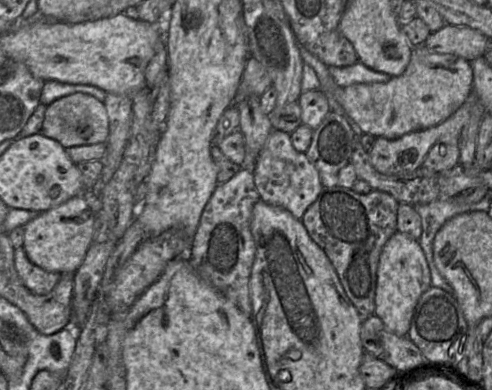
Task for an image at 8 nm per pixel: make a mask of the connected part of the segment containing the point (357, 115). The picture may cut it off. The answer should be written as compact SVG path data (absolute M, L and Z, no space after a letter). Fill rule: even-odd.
M424 45L412 48L405 72L385 83L359 83L342 89L341 108L362 133L376 138L398 139L405 134L437 126L448 119L473 91L469 61L438 54Z

